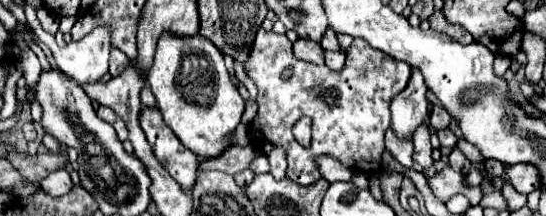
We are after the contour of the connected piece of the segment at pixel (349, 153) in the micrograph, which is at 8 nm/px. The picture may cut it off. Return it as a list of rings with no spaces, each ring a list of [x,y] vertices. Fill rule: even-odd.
[[[264,28],[258,30],[254,48],[250,52],[250,60],[246,62],[246,74],[254,80],[258,86],[258,114],[254,118],[252,130],[250,130],[250,142],[254,142],[254,148],[260,154],[268,154],[274,144],[282,144],[288,152],[288,170],[286,176],[294,180],[300,186],[310,186],[320,178],[320,172],[316,170],[316,158],[318,156],[330,156],[344,166],[364,172],[364,174],[376,174],[382,168],[382,154],[384,154],[384,132],[390,128],[390,100],[400,94],[408,80],[410,80],[410,66],[402,60],[396,60],[388,56],[382,50],[370,48],[366,40],[354,38],[352,46],[346,52],[346,64],[342,70],[330,70],[326,64],[314,64],[306,60],[298,60],[292,52],[292,44],[286,38],[286,34],[266,32]],[[286,66],[294,68],[294,76],[290,80],[282,80],[282,70]],[[308,116],[312,118],[312,144],[304,148],[294,140],[292,126],[298,118]]]

